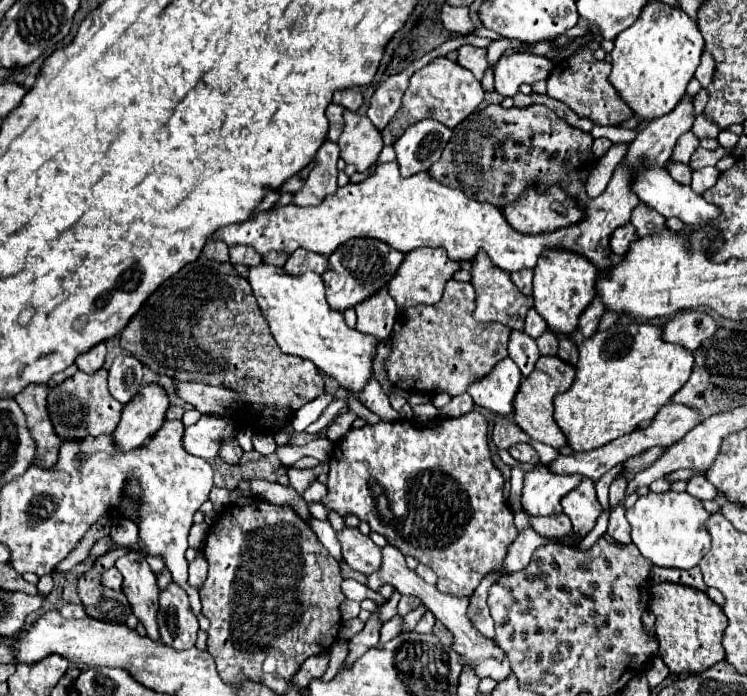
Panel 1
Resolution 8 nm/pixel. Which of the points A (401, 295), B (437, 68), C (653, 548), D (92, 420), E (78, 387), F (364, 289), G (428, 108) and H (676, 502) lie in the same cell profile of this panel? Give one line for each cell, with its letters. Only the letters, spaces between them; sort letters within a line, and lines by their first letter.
A
B G
C H
D E
F

